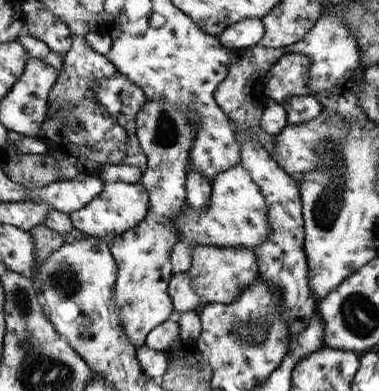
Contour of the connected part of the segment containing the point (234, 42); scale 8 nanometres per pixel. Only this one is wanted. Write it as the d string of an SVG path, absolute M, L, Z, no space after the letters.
M261 18L247 19L224 28L217 39L231 51L241 50L259 44L265 31L264 22L261 21Z

